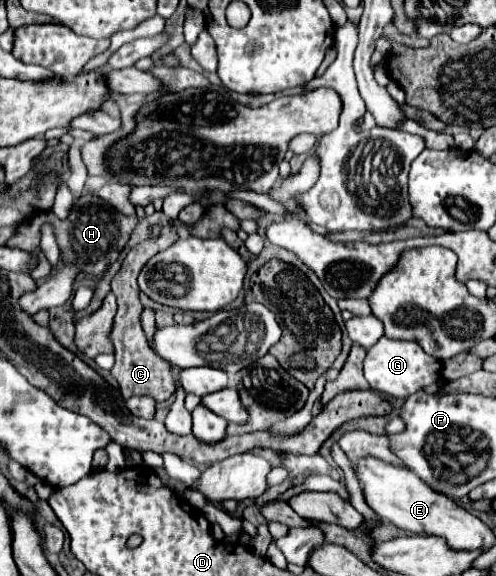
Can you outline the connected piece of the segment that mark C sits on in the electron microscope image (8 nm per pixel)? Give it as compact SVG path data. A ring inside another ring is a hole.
M169 221L165 227L163 227L163 233L157 237L157 239L151 239L151 241L141 241L139 245L135 245L127 257L123 259L123 265L121 265L121 271L113 277L111 281L111 291L113 295L117 297L117 315L115 315L115 321L113 321L113 333L111 333L111 341L115 345L115 365L111 369L111 375L117 379L119 383L119 389L123 393L125 399L133 397L133 395L149 395L153 397L155 401L165 401L173 395L175 391L175 385L173 385L173 379L171 379L171 371L169 371L169 365L159 359L147 345L147 339L145 339L145 333L141 329L141 321L139 321L139 315L143 311L143 305L139 301L139 285L137 285L137 277L141 273L141 269L145 267L145 263L159 251L167 249L169 245L173 245L177 239L177 221Z

